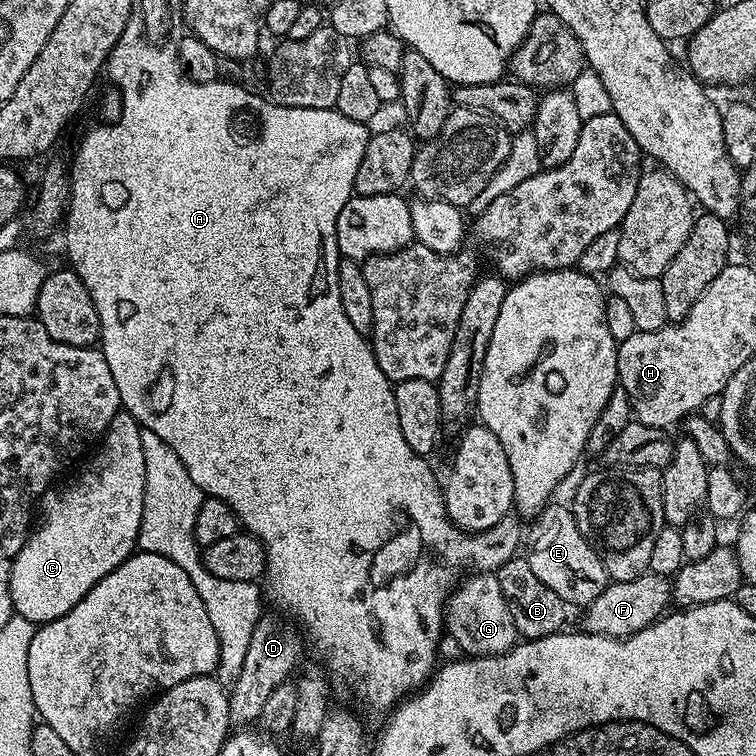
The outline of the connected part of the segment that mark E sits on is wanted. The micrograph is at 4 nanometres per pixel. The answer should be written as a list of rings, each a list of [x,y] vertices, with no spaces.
[[[549,503],[531,524],[532,529],[526,532],[526,559],[534,575],[543,584],[550,586],[550,590],[554,590],[554,594],[558,594],[565,605],[587,606],[594,602],[594,598],[598,598],[598,594],[608,588],[610,581],[600,553],[592,547],[592,541],[578,530],[571,507],[567,503]]]

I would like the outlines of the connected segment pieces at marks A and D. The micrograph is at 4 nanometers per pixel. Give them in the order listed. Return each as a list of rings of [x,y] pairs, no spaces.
[[[218,78],[216,79],[216,136],[156,136],[156,132],[152,132],[152,136],[120,136],[120,128],[115,128],[109,123],[105,132],[94,132],[82,137],[80,145],[76,148],[76,157],[72,160],[70,191],[66,215],[62,220],[62,230],[64,228],[64,248],[68,251],[69,260],[67,263],[72,271],[78,274],[78,278],[82,278],[94,302],[94,310],[98,310],[100,319],[98,347],[106,358],[106,366],[110,366],[110,374],[114,374],[114,382],[118,386],[123,411],[129,412],[140,423],[141,428],[158,434],[158,438],[162,438],[162,442],[166,442],[166,446],[170,446],[170,450],[174,450],[174,454],[182,458],[182,466],[186,466],[186,474],[190,474],[190,478],[198,482],[198,486],[205,494],[226,502],[226,506],[236,511],[236,517],[240,519],[241,525],[259,538],[264,547],[265,570],[262,580],[266,585],[267,599],[269,596],[274,603],[280,604],[279,611],[285,617],[293,621],[300,620],[299,631],[307,639],[309,636],[316,643],[316,650],[324,658],[323,663],[333,677],[356,676],[357,694],[364,696],[365,702],[372,704],[374,711],[384,714],[395,708],[402,698],[415,693],[431,680],[432,673],[438,664],[436,651],[440,645],[440,637],[446,632],[446,601],[458,583],[458,577],[461,575],[460,568],[468,568],[464,570],[471,570],[473,573],[492,572],[500,568],[521,551],[522,528],[520,532],[519,526],[516,525],[517,517],[509,514],[502,518],[502,522],[490,526],[488,532],[464,532],[448,517],[441,481],[439,479],[436,481],[436,476],[428,465],[429,461],[414,450],[410,450],[406,438],[402,438],[402,426],[398,426],[398,402],[394,402],[396,389],[393,381],[388,380],[386,374],[382,374],[382,366],[378,366],[374,358],[371,343],[362,334],[358,334],[358,330],[354,330],[354,325],[350,323],[350,318],[342,314],[342,298],[338,298],[338,266],[342,257],[336,241],[336,227],[342,206],[346,206],[346,202],[356,191],[358,166],[362,163],[362,154],[366,154],[369,135],[368,124],[354,122],[354,118],[346,118],[346,114],[337,112],[335,108],[291,108],[273,104],[271,99],[264,97],[263,100],[262,97],[247,92],[240,84],[231,84],[226,78]]]
[[[261,615],[258,626],[254,626],[254,635],[250,638],[249,649],[246,650],[246,663],[242,666],[242,674],[238,676],[238,682],[230,688],[228,701],[233,725],[250,726],[259,721],[262,706],[266,706],[266,698],[270,698],[270,694],[274,694],[274,690],[278,690],[278,686],[285,683],[291,677],[288,675],[292,671],[293,675],[301,663],[301,633],[287,619],[276,616]]]

